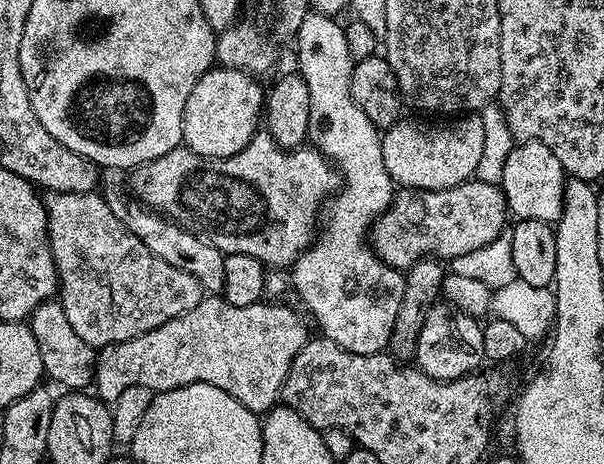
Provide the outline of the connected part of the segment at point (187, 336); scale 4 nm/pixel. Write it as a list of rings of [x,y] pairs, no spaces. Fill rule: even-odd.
[[[205,296],[194,307],[190,307],[190,311],[186,311],[182,315],[178,315],[166,323],[162,323],[162,327],[154,327],[154,331],[146,331],[134,339],[126,339],[117,345],[103,346],[103,348],[99,350],[96,358],[96,367],[94,370],[95,396],[99,397],[100,400],[105,403],[113,403],[116,402],[122,391],[126,390],[126,387],[148,387],[156,393],[165,393],[166,391],[177,389],[183,385],[189,385],[190,383],[210,383],[210,387],[219,387],[222,391],[226,391],[226,395],[234,395],[234,399],[238,399],[238,403],[242,403],[242,407],[246,407],[252,413],[257,415],[267,414],[268,410],[277,404],[280,396],[280,389],[284,385],[286,375],[290,371],[290,363],[294,363],[298,351],[310,339],[310,332],[308,333],[307,327],[304,326],[304,319],[305,318],[301,316],[301,314],[295,313],[295,311],[289,309],[287,305],[257,303],[250,307],[234,307],[230,303],[226,303],[223,296]]]

